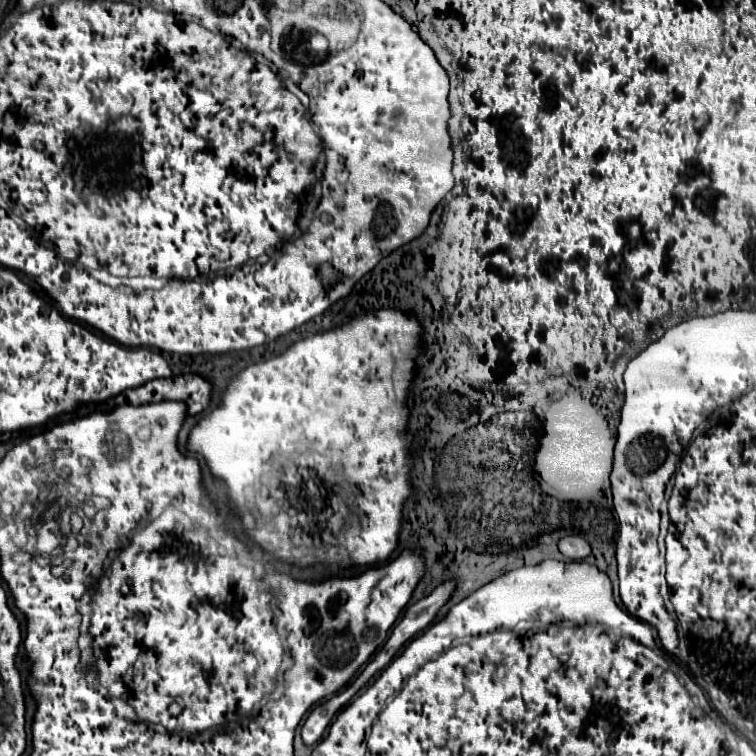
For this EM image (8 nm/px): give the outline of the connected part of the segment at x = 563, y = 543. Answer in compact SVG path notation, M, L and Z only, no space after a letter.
M566 535L558 541L558 547L560 547L560 553L566 557L566 559L572 559L572 561L582 561L590 555L590 545L578 537L578 535Z

